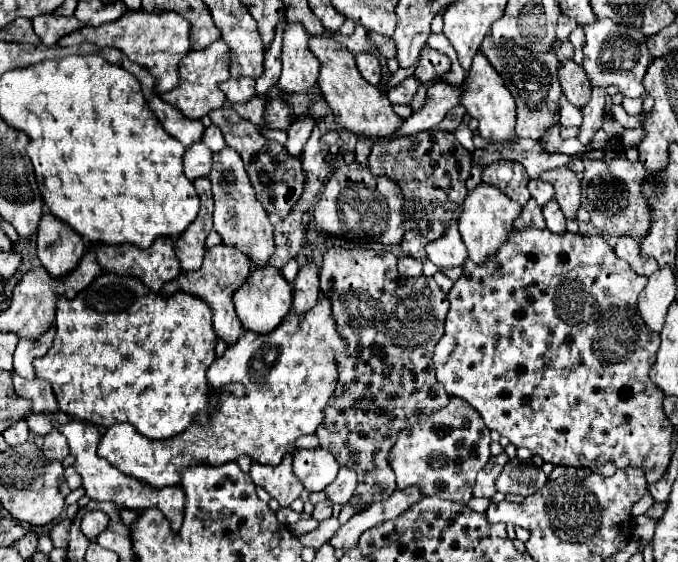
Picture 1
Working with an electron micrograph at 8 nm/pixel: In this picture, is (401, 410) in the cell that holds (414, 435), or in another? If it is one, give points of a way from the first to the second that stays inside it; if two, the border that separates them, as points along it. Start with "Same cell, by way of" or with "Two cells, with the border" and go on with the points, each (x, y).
Two cells, with the border (391, 450), (401, 430), (412, 425), (422, 424), (423, 420), (426, 420), (433, 412)

